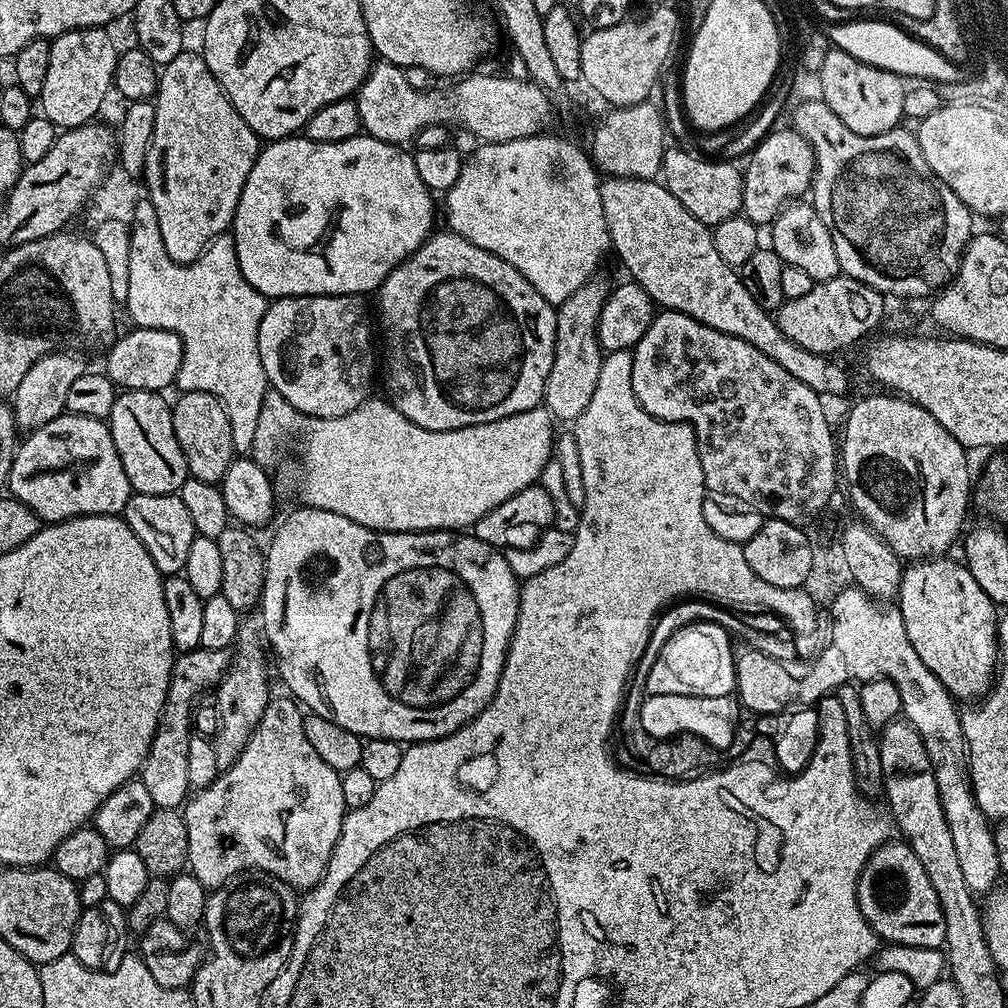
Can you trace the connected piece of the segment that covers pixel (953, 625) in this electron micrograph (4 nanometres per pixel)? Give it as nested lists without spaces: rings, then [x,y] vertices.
[[[947,555],[925,558],[909,563],[902,574],[898,607],[906,626],[906,638],[918,653],[918,658],[946,686],[957,701],[976,702],[992,691],[998,671],[1000,642],[998,639],[998,608],[992,603],[986,590],[974,582],[974,574],[963,563],[948,560]]]

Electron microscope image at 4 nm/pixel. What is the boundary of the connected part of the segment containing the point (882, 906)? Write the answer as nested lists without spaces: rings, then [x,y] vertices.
[[[907,842],[899,843],[879,844],[870,854],[856,887],[860,912],[881,941],[943,949],[946,918],[942,914],[942,902],[938,902],[938,894],[934,894],[934,886],[930,886],[918,854],[914,854]]]

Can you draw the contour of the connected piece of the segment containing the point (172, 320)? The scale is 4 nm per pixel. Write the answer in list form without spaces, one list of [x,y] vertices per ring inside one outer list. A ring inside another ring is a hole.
[[[140,199],[129,227],[128,316],[137,328],[161,328],[178,334],[184,353],[175,387],[181,393],[206,391],[220,400],[230,420],[233,446],[240,454],[252,451],[258,413],[262,410],[264,395],[270,391],[266,370],[262,370],[262,358],[258,354],[258,330],[269,303],[269,297],[254,290],[254,286],[242,278],[234,238],[230,234],[216,237],[192,264],[179,264],[166,254],[162,230],[158,230],[158,218],[152,214],[151,200]]]

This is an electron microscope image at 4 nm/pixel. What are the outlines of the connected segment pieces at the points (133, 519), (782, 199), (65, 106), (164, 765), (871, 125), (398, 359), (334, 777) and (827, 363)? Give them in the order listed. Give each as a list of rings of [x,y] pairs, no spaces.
[[[135,493],[126,502],[122,519],[138,534],[142,546],[154,558],[154,566],[164,576],[183,573],[186,557],[190,554],[190,542],[196,537],[194,522],[190,522],[190,514],[186,511],[179,494],[142,494]]]
[[[791,126],[777,127],[747,157],[743,165],[744,194],[742,215],[757,226],[771,225],[776,215],[789,202],[809,191],[812,186],[812,175],[816,173],[814,150]]]
[[[104,26],[76,28],[55,37],[50,43],[50,67],[46,70],[46,83],[38,98],[39,111],[60,130],[81,128],[89,123],[95,117],[92,115],[103,106],[108,91],[113,91],[117,55]]]
[[[199,647],[192,652],[179,653],[173,659],[170,686],[166,690],[166,702],[162,706],[162,714],[158,718],[158,726],[150,742],[150,750],[138,773],[139,780],[146,786],[146,791],[150,793],[150,798],[156,808],[179,809],[189,799],[188,756],[190,738],[194,734],[196,695],[203,688],[215,689],[225,672],[228,671],[229,663],[230,652],[226,648]]]
[[[832,46],[826,54],[826,62],[822,62],[819,76],[826,106],[830,106],[830,110],[834,110],[834,114],[838,114],[838,118],[854,130],[854,134],[877,136],[897,127],[905,119],[906,80],[898,73],[868,65]]]
[[[443,231],[429,236],[427,242],[416,253],[407,256],[380,283],[378,295],[375,297],[376,308],[380,311],[380,328],[384,331],[382,368],[388,371],[384,376],[384,384],[388,387],[387,399],[406,418],[410,418],[410,422],[435,432],[494,422],[507,416],[522,414],[531,408],[541,407],[546,378],[550,378],[550,366],[554,366],[556,353],[556,308],[550,302],[546,302],[546,298],[542,298],[542,294],[538,294],[538,290],[534,290],[534,286],[530,286],[530,282],[526,282],[526,278],[522,278],[522,274],[518,274],[518,270],[514,270],[510,262],[502,262],[502,258],[490,254],[490,250],[482,250],[482,246],[466,242],[466,238],[462,238],[456,232]]]
[[[269,699],[266,710],[250,734],[250,742],[231,766],[221,771],[210,786],[199,789],[183,805],[188,839],[187,867],[202,886],[215,890],[241,872],[255,870],[269,872],[291,888],[307,890],[323,878],[326,866],[334,854],[346,815],[342,798],[341,773],[336,772],[322,758],[306,738],[305,713],[295,699]]]
[[[608,178],[601,183],[600,193],[602,194],[603,213],[606,216],[608,227],[608,239],[613,253],[620,255],[622,263],[628,267],[628,272],[633,281],[642,285],[646,294],[661,309],[669,312],[681,312],[714,330],[722,330],[722,334],[730,334],[750,342],[766,358],[778,362],[782,370],[794,374],[798,382],[806,382],[810,390],[819,392],[821,397],[840,396],[848,388],[848,376],[835,364],[831,355],[819,356],[810,350],[806,350],[790,342],[782,334],[775,319],[754,298],[750,298],[750,290],[740,280],[739,271],[728,265],[718,254],[712,237],[713,229],[709,225],[698,222],[674,194],[665,188],[663,183],[656,180],[622,180],[619,178]]]

